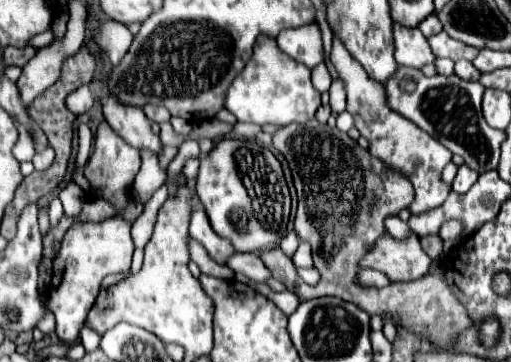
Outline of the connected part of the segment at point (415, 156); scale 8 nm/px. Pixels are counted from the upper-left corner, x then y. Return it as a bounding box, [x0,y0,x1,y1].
[331,36,453,214]

